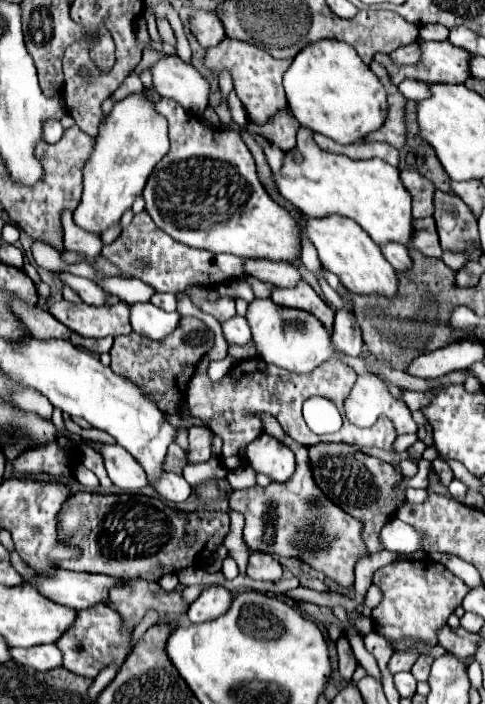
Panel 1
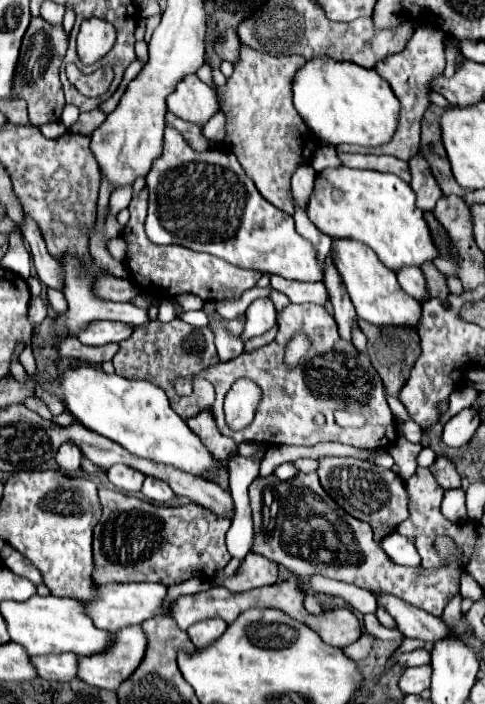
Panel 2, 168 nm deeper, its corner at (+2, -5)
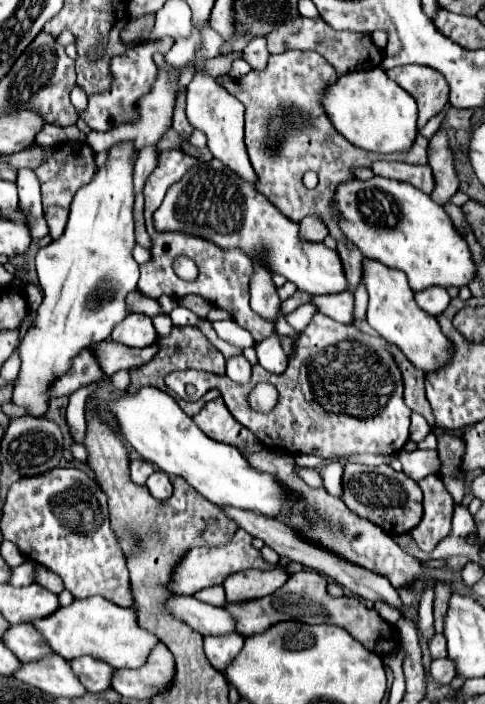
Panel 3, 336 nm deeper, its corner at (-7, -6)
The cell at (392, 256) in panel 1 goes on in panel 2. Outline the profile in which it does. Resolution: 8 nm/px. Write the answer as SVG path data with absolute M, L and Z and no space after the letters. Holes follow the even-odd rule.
M406 267L404 271L400 271L398 273L398 283L416 301L424 303L428 299L426 279L424 279L424 275L422 275L422 271L418 267Z

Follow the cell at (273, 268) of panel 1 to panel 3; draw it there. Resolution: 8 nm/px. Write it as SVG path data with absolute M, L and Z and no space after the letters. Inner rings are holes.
M349 292L311 296L311 304L315 304L319 312L323 312L325 316L331 316L337 322L343 322L343 324L353 322L353 296Z

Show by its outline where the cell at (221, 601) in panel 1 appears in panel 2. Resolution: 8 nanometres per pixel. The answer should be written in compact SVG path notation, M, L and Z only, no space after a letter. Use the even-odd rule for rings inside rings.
M206 619L200 623L194 623L188 629L188 635L192 639L192 643L196 645L196 649L206 649L208 645L212 645L222 633L226 631L226 623L222 619Z

